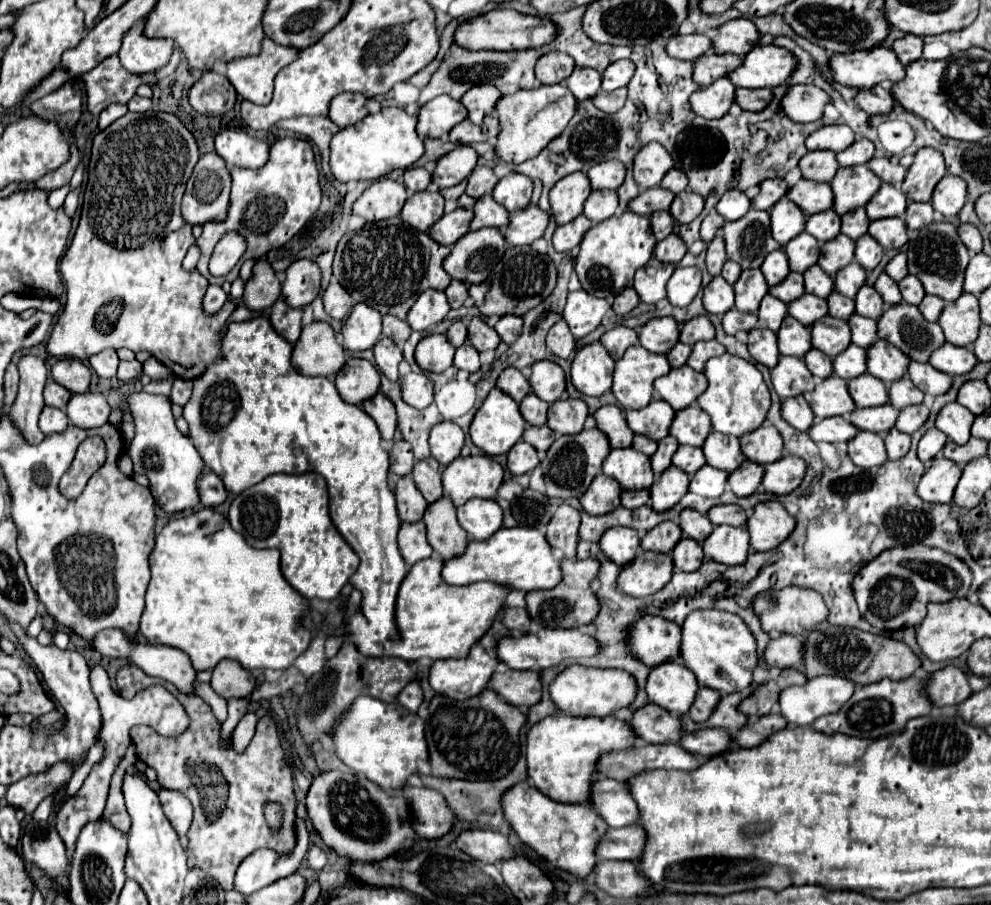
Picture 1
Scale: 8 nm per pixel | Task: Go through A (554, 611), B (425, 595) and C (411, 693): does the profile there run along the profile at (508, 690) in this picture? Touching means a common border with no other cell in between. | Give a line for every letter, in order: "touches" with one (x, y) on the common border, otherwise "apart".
A: apart
B: apart
C: apart

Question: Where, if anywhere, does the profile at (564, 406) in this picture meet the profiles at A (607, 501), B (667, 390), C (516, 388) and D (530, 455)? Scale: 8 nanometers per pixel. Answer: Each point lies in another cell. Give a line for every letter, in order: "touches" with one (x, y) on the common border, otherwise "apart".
A: apart
B: apart
C: apart
D: apart

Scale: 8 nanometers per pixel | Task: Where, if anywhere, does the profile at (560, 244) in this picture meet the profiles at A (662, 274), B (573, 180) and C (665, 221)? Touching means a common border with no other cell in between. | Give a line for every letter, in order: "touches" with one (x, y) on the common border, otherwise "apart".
A: apart
B: touches (571, 219)
C: apart

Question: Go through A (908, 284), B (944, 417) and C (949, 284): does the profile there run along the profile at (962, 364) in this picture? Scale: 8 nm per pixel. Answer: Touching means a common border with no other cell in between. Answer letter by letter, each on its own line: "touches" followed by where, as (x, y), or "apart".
A: apart
B: apart
C: apart

